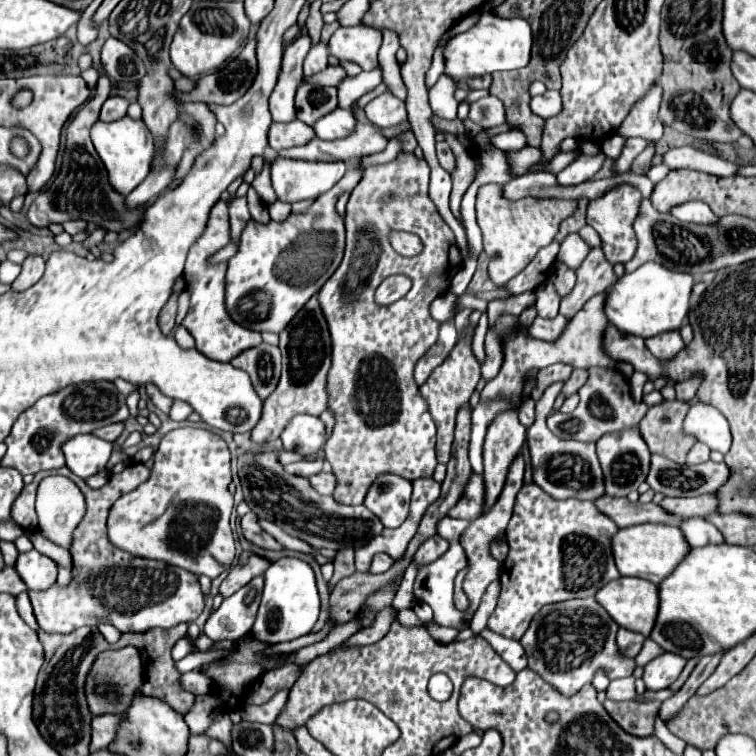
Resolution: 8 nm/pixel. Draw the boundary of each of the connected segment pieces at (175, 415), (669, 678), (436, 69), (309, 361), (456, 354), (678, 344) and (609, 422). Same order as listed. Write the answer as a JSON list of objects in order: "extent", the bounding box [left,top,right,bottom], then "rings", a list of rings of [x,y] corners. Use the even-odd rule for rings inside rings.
[{"extent":[169,400,193,422],"rings":[[[175,400],[169,416],[171,416],[171,420],[181,422],[181,420],[187,420],[187,416],[189,416],[191,412],[193,412],[193,408],[191,408],[189,404],[183,404],[183,400]]]},{"extent":[643,652,687,690],"rings":[[[665,652],[665,654],[653,658],[643,668],[643,682],[645,682],[647,690],[667,688],[671,682],[677,680],[677,676],[685,668],[685,664],[687,664],[687,660],[683,660],[683,656],[675,656],[671,652]]]},{"extent":[427,44,445,88],"rings":[[[443,44],[443,46],[439,46],[439,48],[435,50],[435,54],[433,54],[433,64],[431,64],[429,72],[427,72],[427,86],[429,86],[429,88],[431,88],[431,86],[437,82],[437,78],[445,72],[445,58],[443,58],[443,50],[445,50],[445,44]]]},{"extent":[251,294,331,442],"rings":[[[317,294],[299,310],[295,320],[279,334],[279,350],[283,354],[283,372],[275,392],[263,402],[263,416],[251,432],[251,442],[273,442],[297,414],[319,416],[327,408],[327,372],[331,366],[331,334],[327,320],[319,308]]]},{"extent":[419,324,481,464],"rings":[[[467,324],[459,332],[459,340],[457,340],[455,348],[449,352],[447,360],[443,360],[443,364],[439,368],[435,368],[435,372],[419,388],[421,396],[427,400],[431,418],[437,424],[437,460],[443,462],[443,464],[449,462],[449,456],[451,456],[451,444],[453,444],[453,432],[455,432],[457,412],[459,412],[459,408],[463,404],[469,402],[469,398],[471,398],[471,394],[473,394],[479,378],[481,378],[479,360],[475,358],[473,348],[471,348],[471,342],[473,342],[473,336],[475,336],[475,328],[477,328],[475,324]]]},{"extent":[646,332,685,364],"rings":[[[665,332],[663,336],[653,336],[646,339],[647,348],[651,350],[651,354],[661,362],[667,364],[669,360],[673,360],[681,348],[685,348],[679,332]]]},{"extent":[547,368,647,442],"rings":[[[591,368],[589,380],[579,390],[579,396],[581,396],[579,406],[571,414],[553,412],[547,418],[547,426],[551,428],[551,432],[555,432],[555,436],[565,438],[565,440],[597,442],[607,432],[617,432],[617,430],[625,430],[625,428],[639,424],[639,420],[647,412],[645,402],[633,402],[627,378],[621,376],[619,372],[611,370],[611,368]]]}]

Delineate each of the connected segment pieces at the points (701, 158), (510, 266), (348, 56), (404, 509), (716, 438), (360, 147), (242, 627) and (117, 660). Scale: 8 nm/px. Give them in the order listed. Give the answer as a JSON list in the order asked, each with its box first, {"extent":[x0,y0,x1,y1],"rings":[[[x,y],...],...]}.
[{"extent":[663,146,737,176],"rings":[[[693,146],[667,150],[663,154],[663,164],[669,168],[693,168],[701,172],[711,172],[715,176],[733,176],[737,172],[737,164],[721,160],[719,156],[707,154],[703,150],[695,150]]]},{"extent":[477,184,577,286],"rings":[[[485,184],[477,192],[477,224],[483,234],[485,254],[489,256],[489,278],[495,286],[505,286],[515,278],[539,252],[539,248],[551,244],[559,224],[571,216],[577,208],[577,200],[545,200],[545,198],[519,198],[509,200],[503,196],[501,184]]]},{"extent":[329,24,381,70],"rings":[[[357,24],[351,28],[337,28],[329,40],[329,54],[339,60],[351,60],[363,70],[375,70],[379,66],[377,52],[381,46],[381,32]]]},{"extent":[365,474,411,528],"rings":[[[383,474],[371,484],[365,498],[365,506],[377,518],[381,518],[385,528],[397,528],[407,518],[409,500],[411,482],[395,474]]]},{"extent":[683,404,731,454],"rings":[[[695,404],[691,406],[685,422],[683,432],[695,436],[697,442],[707,444],[711,450],[727,454],[731,448],[731,432],[727,418],[709,404]]]},{"extent":[279,124,387,162],"rings":[[[357,124],[357,130],[341,140],[319,140],[313,138],[305,146],[295,146],[279,152],[279,156],[299,158],[299,160],[323,160],[323,162],[349,162],[363,158],[375,152],[381,152],[387,146],[387,138],[373,128],[371,124]]]},{"extent":[205,576,263,640],"rings":[[[263,576],[253,578],[233,596],[225,598],[221,606],[205,622],[205,634],[211,640],[237,640],[251,630],[255,622],[263,590]]]},{"extent":[85,646,143,716],"rings":[[[125,646],[121,650],[103,652],[95,660],[95,664],[91,668],[91,674],[87,678],[87,686],[85,686],[91,712],[95,716],[107,714],[107,712],[125,714],[127,708],[131,706],[131,702],[135,700],[141,684],[143,684],[143,662],[141,662],[141,656],[139,656],[137,648]]]}]

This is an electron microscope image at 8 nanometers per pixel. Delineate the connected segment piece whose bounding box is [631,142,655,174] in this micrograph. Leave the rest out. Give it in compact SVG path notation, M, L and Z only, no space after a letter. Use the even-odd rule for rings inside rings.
M647 142L647 148L635 158L635 162L631 166L631 172L635 172L635 174L647 174L649 164L651 164L651 158L655 154L655 148L653 146L655 146L653 142Z

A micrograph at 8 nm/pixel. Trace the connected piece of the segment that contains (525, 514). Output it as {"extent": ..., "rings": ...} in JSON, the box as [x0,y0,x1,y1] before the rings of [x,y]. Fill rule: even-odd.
{"extent":[489,484,621,640],"rings":[[[525,484],[515,498],[513,518],[505,532],[511,550],[501,566],[501,596],[495,612],[489,616],[489,630],[505,638],[519,640],[525,634],[525,628],[529,626],[531,618],[545,604],[563,602],[571,598],[589,598],[595,596],[599,588],[603,588],[611,580],[617,580],[621,574],[615,568],[615,558],[611,552],[611,536],[615,536],[617,530],[619,526],[609,516],[603,516],[603,512],[599,512],[593,502],[573,498],[555,500],[547,496],[547,492],[543,492],[543,488],[539,488],[537,484]]]}

